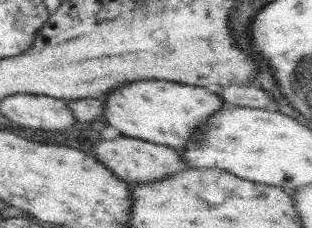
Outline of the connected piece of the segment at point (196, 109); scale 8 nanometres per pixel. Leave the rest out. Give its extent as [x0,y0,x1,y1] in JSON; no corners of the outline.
[104,79,223,150]

